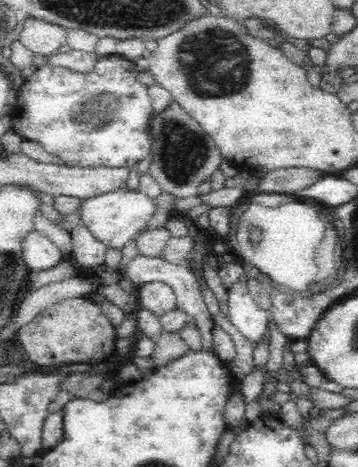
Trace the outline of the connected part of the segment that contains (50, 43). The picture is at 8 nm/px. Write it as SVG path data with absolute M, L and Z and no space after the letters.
M26 16L24 29L19 35L21 43L34 54L50 57L67 47L66 28L53 21Z

